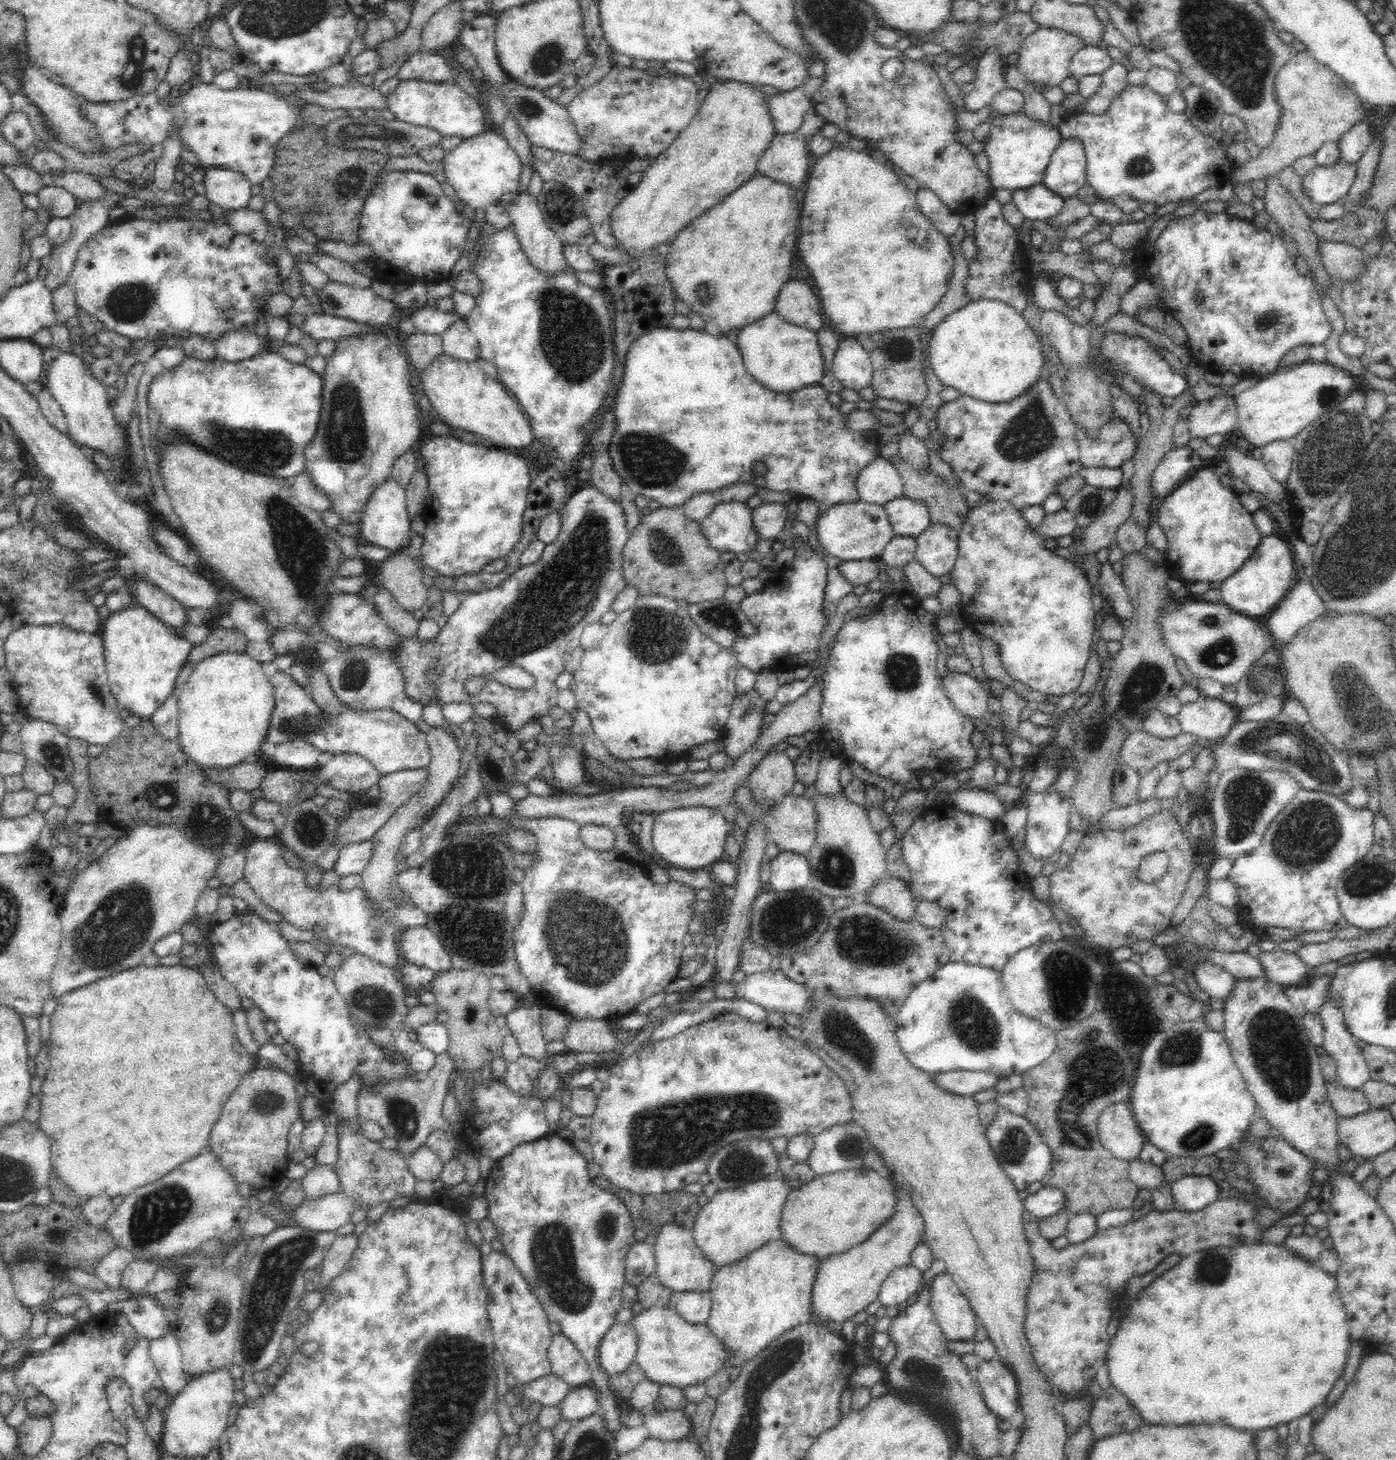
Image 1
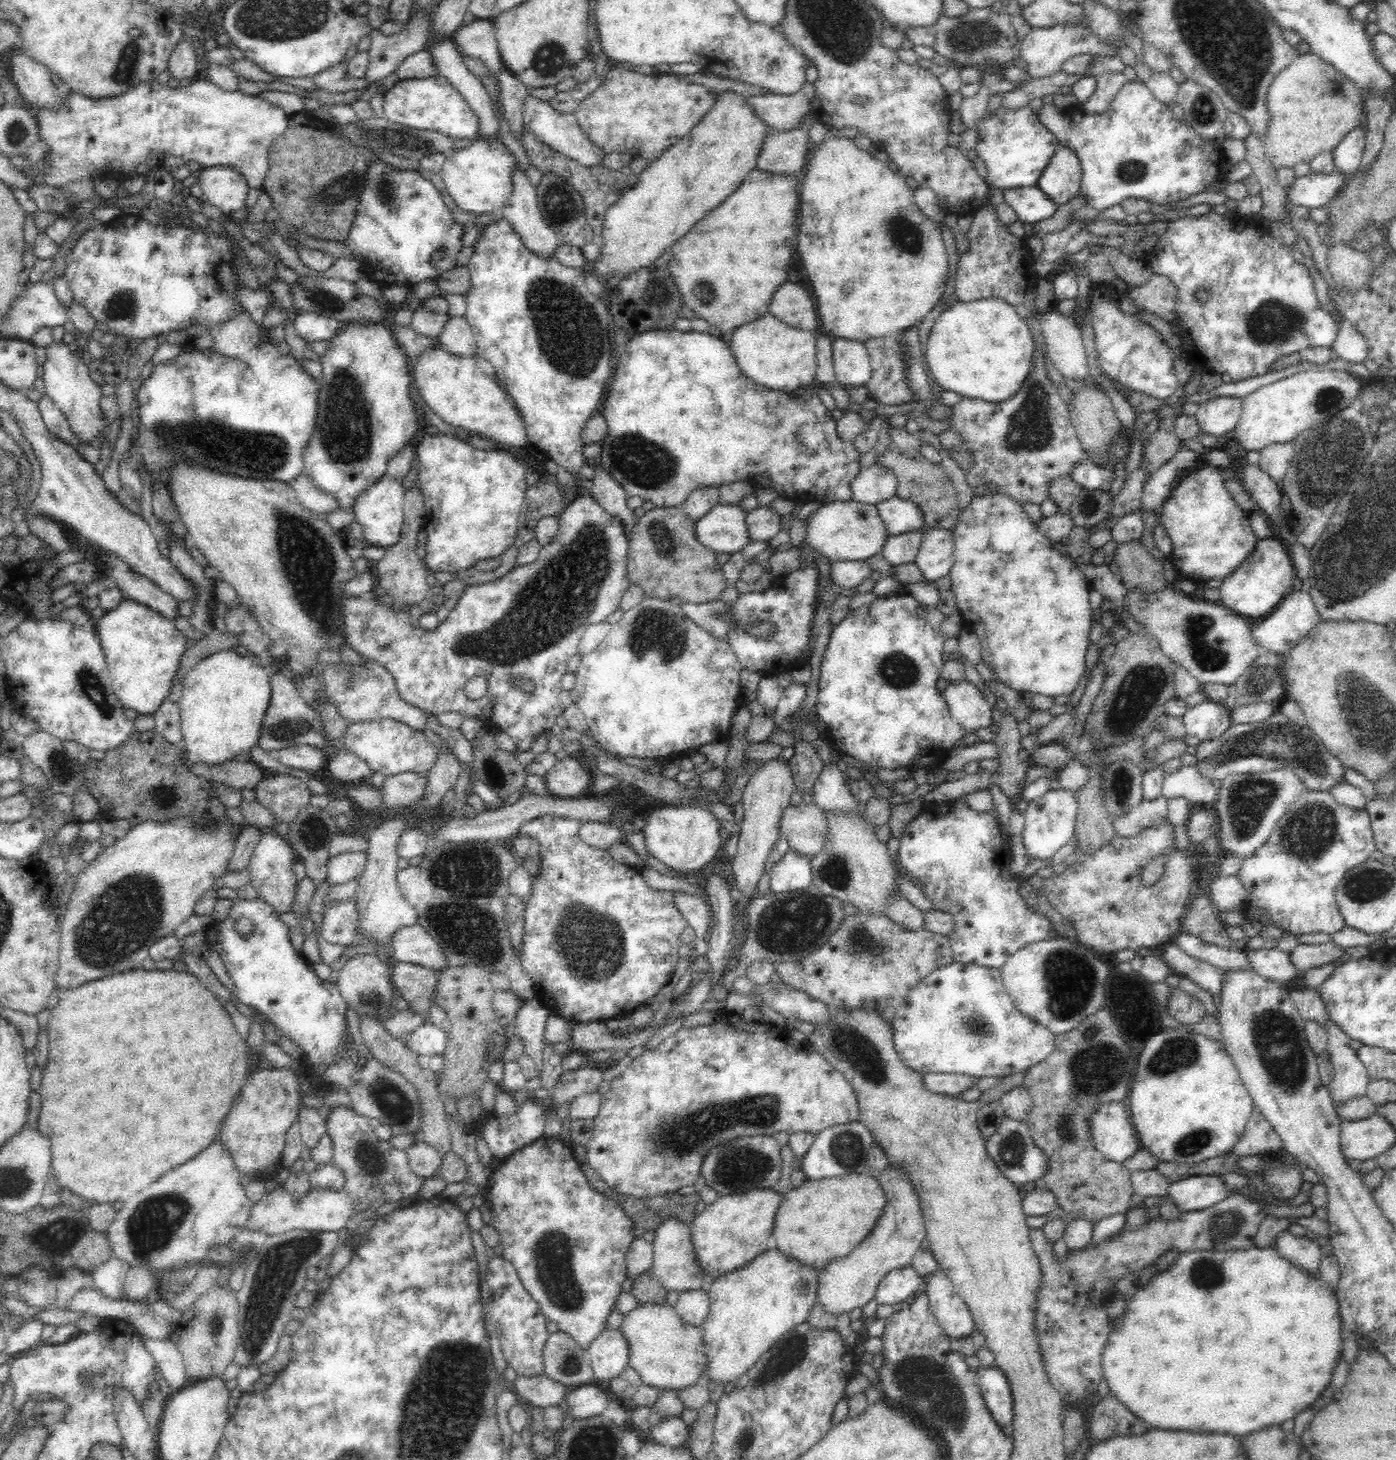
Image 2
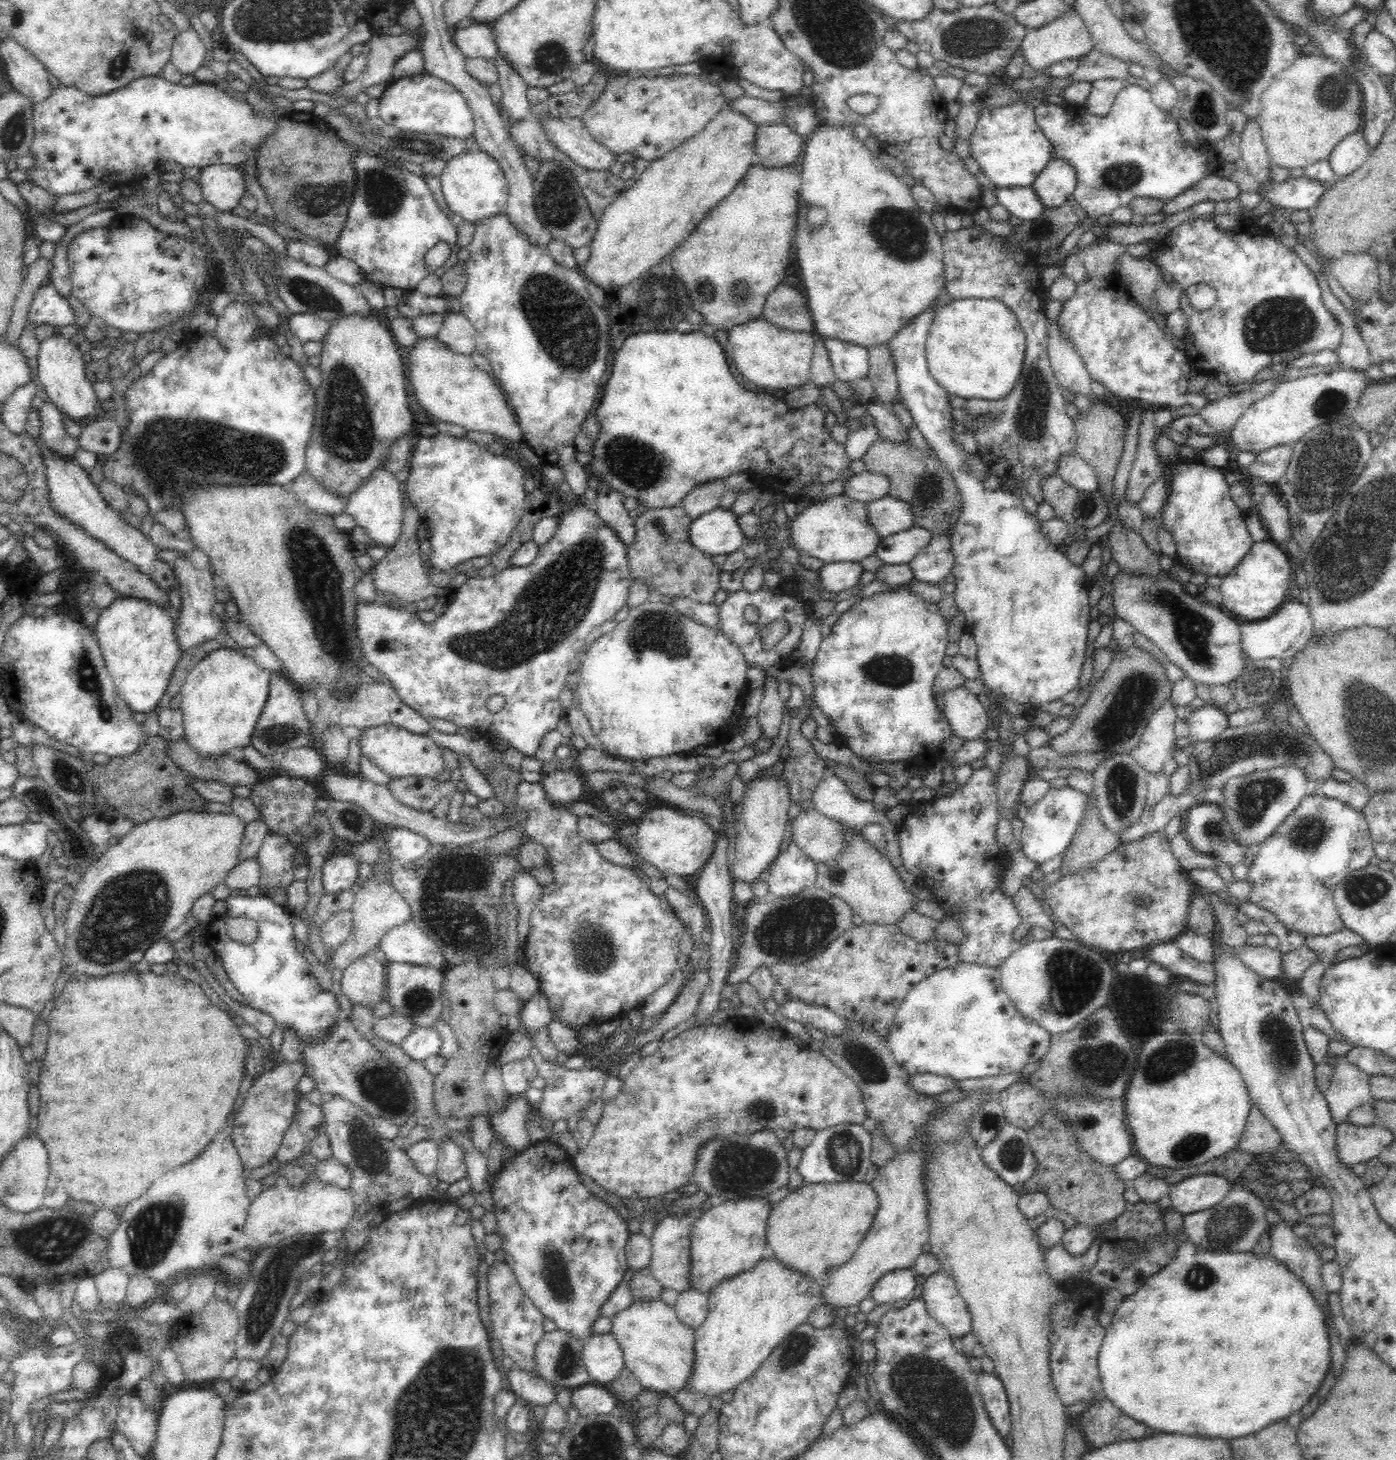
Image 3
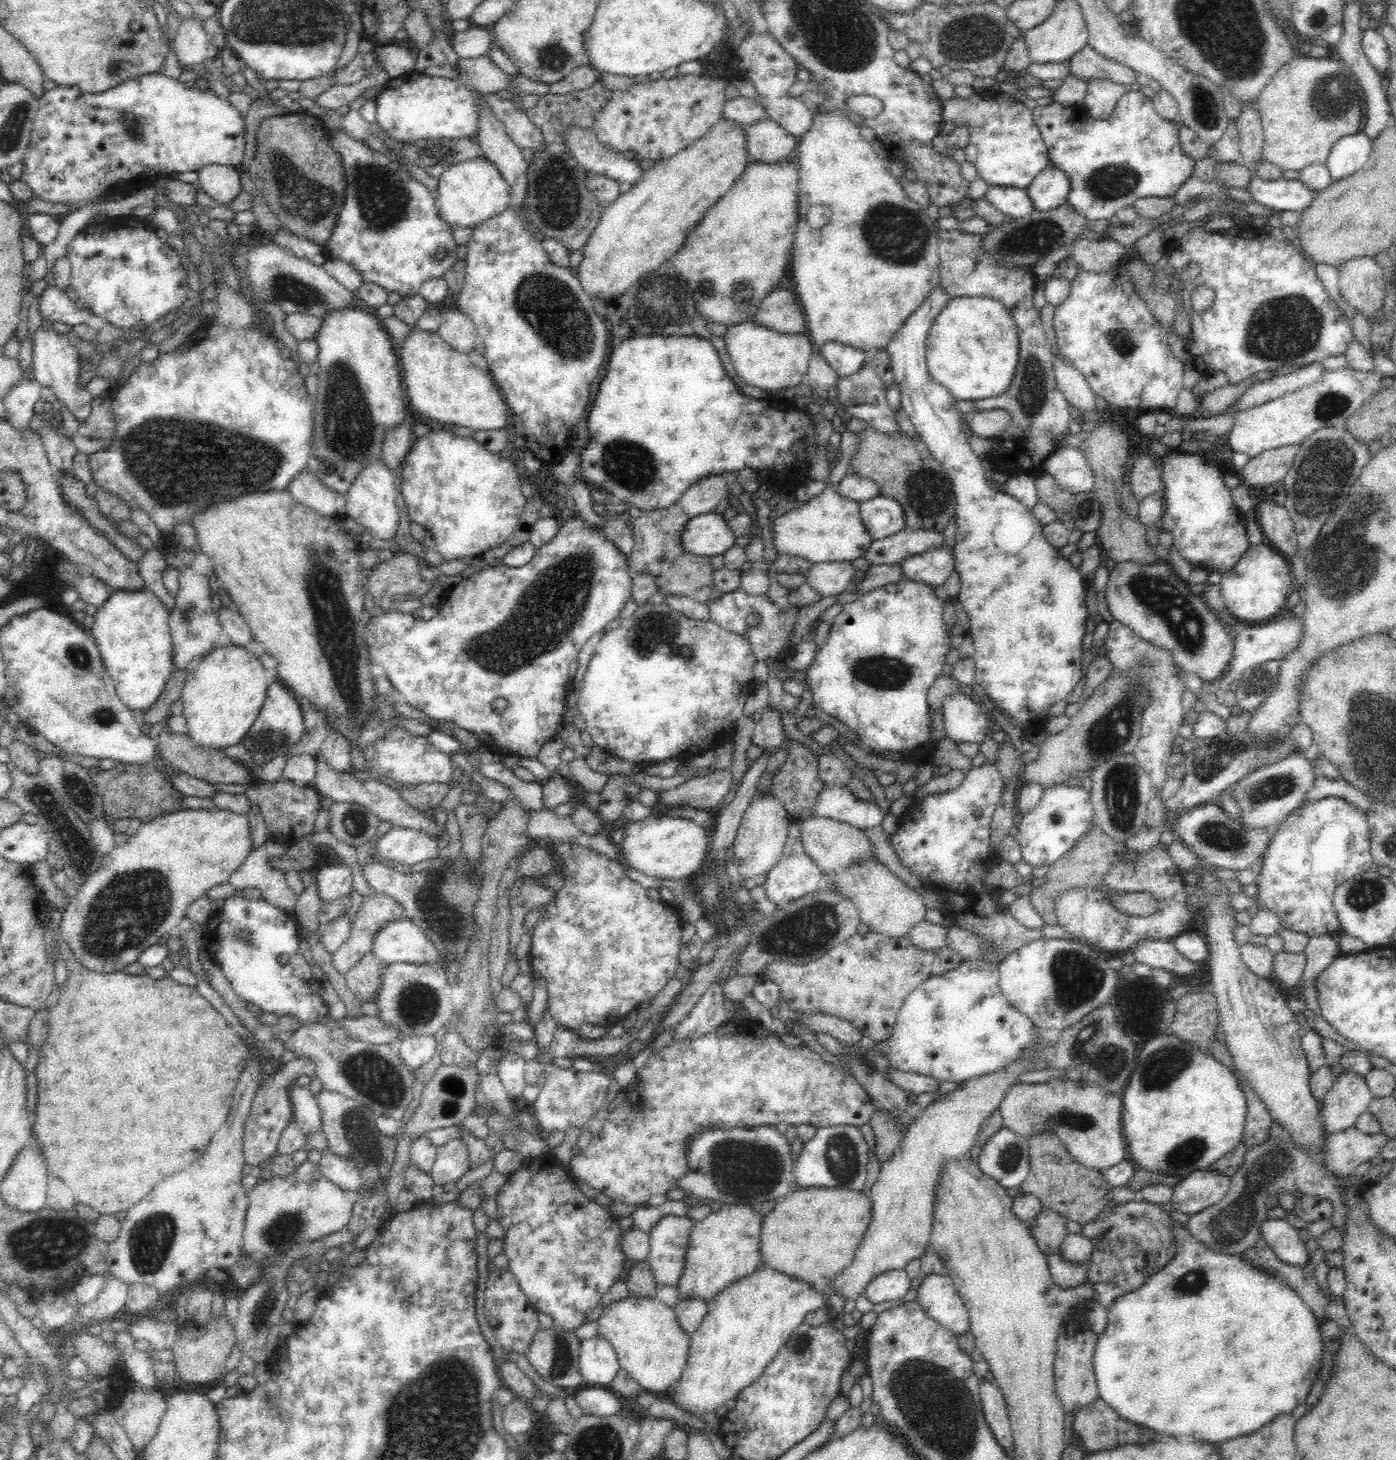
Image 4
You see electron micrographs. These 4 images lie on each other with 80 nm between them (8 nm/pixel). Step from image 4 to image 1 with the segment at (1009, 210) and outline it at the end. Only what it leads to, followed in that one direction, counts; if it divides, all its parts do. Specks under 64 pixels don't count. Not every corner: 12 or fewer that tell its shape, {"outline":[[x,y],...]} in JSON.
{"outline":[[1042,183],[1012,193],[1024,220],[1056,216],[1064,199]]}

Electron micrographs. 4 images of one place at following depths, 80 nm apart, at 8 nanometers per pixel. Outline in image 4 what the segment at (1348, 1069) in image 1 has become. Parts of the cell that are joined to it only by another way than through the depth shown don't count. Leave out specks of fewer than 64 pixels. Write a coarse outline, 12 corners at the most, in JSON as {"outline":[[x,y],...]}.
{"outline":[[1344,1071],[1322,1098],[1326,1134],[1354,1128],[1373,1097],[1364,1075]]}

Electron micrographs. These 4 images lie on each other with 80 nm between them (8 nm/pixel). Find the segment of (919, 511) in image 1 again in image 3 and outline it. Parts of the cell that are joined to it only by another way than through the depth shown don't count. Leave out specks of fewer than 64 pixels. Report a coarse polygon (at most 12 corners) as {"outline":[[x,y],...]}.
{"outline":[[887,495],[865,506],[881,540],[913,527],[912,510]]}

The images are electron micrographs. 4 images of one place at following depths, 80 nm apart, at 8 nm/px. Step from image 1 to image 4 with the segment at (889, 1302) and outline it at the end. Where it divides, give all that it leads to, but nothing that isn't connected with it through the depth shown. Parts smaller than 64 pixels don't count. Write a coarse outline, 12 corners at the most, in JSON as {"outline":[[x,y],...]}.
{"outline":[[904,1269],[888,1270],[866,1284],[862,1296],[878,1304],[908,1293]]}

